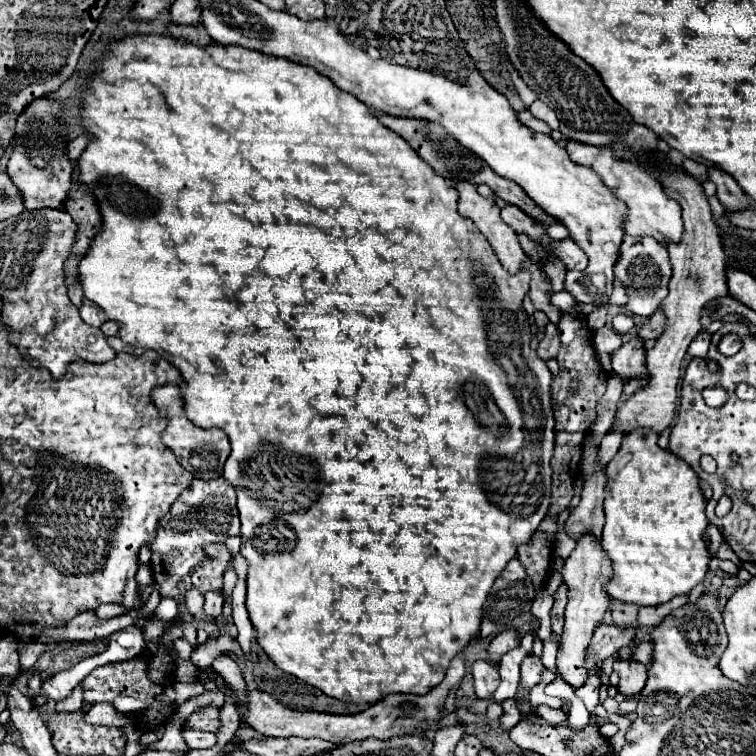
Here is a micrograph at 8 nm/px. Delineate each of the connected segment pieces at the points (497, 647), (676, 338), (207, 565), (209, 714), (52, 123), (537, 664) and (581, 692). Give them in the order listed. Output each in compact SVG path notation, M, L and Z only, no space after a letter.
M505 629L503 633L499 633L497 637L491 639L487 653L489 653L489 659L493 661L493 665L499 667L501 657L515 647L519 647L519 631L517 629Z
M641 161L639 163L649 175L657 177L663 185L663 191L675 199L683 209L683 225L685 239L681 243L669 243L669 255L673 265L673 277L669 281L669 295L661 303L661 309L667 315L667 327L663 335L657 339L657 345L647 351L647 369L649 375L645 381L629 381L625 383L619 409L615 415L613 429L629 433L637 427L649 427L661 433L667 425L673 423L675 407L677 407L677 367L681 367L681 359L687 353L689 343L701 333L701 309L715 297L727 295L725 285L725 253L721 247L719 231L713 223L711 207L707 195L701 187L701 181L689 175L683 167L665 163L665 161Z
M213 543L205 547L207 559L191 573L193 585L201 591L221 591L223 589L223 571L231 559L227 547L223 543Z
M215 705L197 707L197 709L181 723L181 727L193 727L195 731L211 731L211 733L217 733L217 731L221 729L219 707L215 707Z
M41 97L25 107L25 113L17 117L15 147L7 163L7 175L21 191L25 209L63 207L67 191L71 187L73 163L67 157L67 137L71 127L63 121L63 105L55 99Z
M525 657L521 663L521 681L519 681L519 689L517 695L519 699L525 701L525 697L529 695L529 691L541 683L541 673L545 671L543 663L539 657Z
M591 675L591 677L587 677L585 685L581 685L581 687L575 689L575 695L577 695L579 699L583 699L585 707L587 707L589 713L593 713L593 715L595 715L595 707L599 705L599 687L601 687L601 681L599 681L595 675Z

